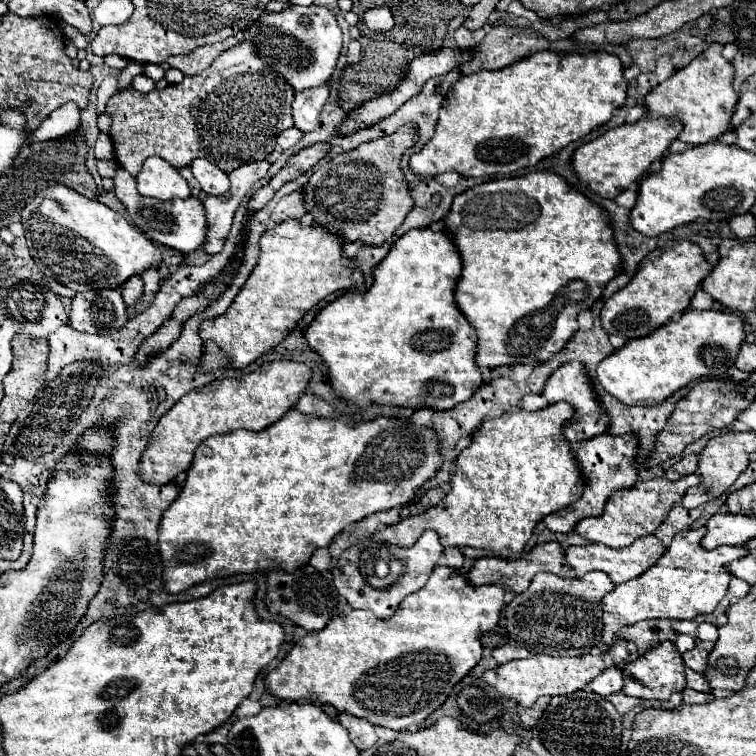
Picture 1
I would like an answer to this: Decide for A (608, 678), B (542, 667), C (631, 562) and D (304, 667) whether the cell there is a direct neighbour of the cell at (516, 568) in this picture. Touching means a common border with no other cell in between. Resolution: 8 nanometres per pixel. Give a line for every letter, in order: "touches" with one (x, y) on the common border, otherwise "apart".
A: apart
B: apart
C: touches (564, 557)
D: touches (483, 584)

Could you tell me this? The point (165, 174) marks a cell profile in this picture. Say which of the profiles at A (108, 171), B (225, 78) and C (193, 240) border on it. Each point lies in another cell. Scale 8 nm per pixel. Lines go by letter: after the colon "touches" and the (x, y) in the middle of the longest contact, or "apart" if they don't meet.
A: apart
B: touches (159, 157)
C: touches (156, 197)

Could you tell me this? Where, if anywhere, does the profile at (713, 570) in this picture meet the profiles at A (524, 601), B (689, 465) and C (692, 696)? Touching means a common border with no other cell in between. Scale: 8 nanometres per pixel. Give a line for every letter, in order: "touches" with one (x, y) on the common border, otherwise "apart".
A: touches (602, 613)
B: apart
C: apart

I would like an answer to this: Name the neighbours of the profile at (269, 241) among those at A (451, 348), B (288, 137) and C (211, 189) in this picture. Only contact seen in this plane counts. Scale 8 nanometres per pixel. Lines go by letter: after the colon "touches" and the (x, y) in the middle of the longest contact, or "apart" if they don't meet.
A: touches (351, 289)
B: apart
C: apart

